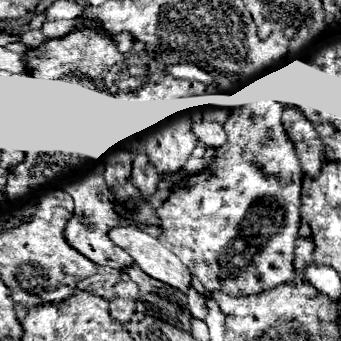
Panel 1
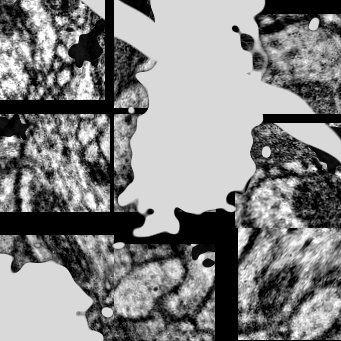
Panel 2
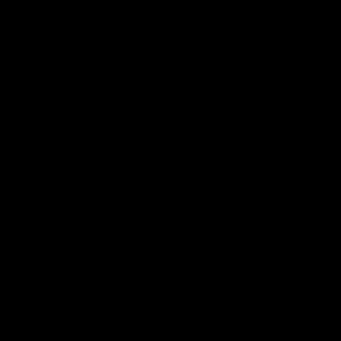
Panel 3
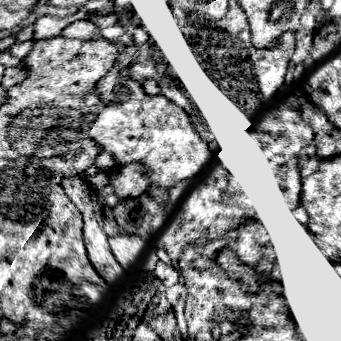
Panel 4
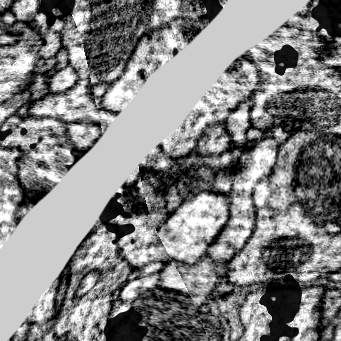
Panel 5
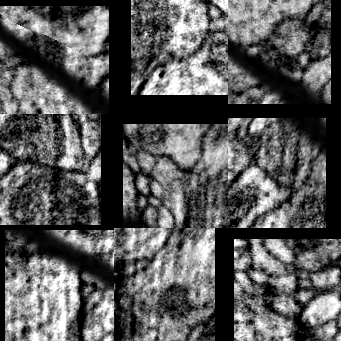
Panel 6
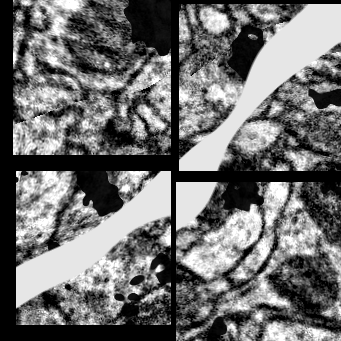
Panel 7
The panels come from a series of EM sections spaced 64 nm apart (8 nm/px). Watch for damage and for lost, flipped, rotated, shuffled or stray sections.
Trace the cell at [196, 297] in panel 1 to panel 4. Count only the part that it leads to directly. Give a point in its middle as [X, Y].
[168, 277]

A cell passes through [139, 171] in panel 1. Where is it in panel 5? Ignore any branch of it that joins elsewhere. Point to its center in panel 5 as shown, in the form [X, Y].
[214, 140]

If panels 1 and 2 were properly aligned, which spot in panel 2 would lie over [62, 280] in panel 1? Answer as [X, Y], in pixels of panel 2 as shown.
[249, 309]

